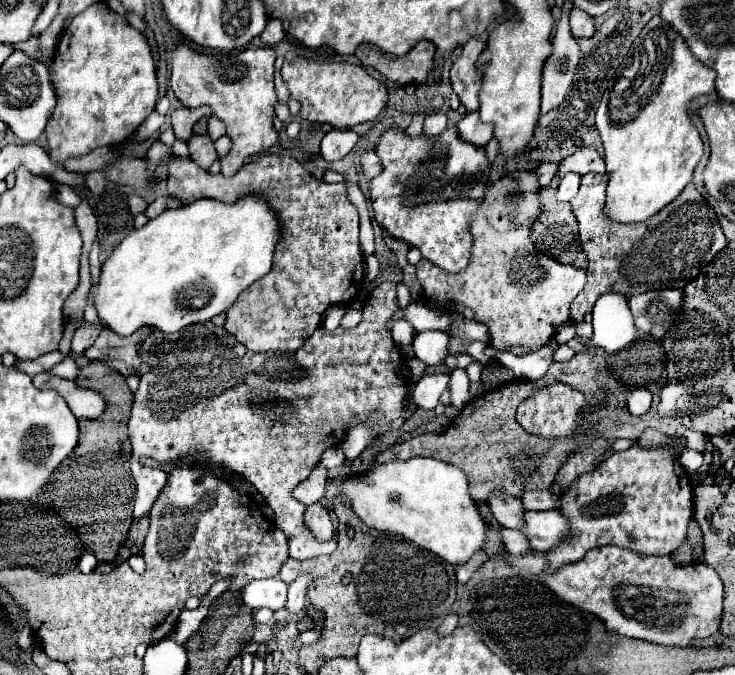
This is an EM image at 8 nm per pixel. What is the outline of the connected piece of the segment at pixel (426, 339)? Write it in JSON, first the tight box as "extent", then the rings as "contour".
{"extent":[413,331,449,365],"contour":[[[445,331],[415,333],[413,351],[427,365],[443,365],[449,357],[449,335]]]}

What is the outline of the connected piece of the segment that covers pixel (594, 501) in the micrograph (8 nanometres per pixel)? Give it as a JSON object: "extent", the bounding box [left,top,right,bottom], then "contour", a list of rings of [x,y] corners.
{"extent":[505,445,693,577],"contour":[[[633,445],[627,451],[617,451],[609,459],[605,459],[593,473],[587,473],[579,477],[567,493],[561,495],[563,509],[561,513],[569,519],[571,523],[571,533],[573,539],[565,545],[559,545],[557,549],[545,551],[545,553],[533,553],[525,557],[515,557],[505,553],[505,559],[511,563],[517,575],[523,577],[533,577],[541,573],[541,569],[557,569],[565,563],[579,561],[589,549],[593,547],[603,547],[603,545],[617,545],[617,547],[627,547],[637,553],[645,555],[669,555],[673,553],[683,541],[687,533],[687,523],[693,517],[693,487],[691,487],[691,477],[687,475],[685,469],[681,469],[681,463],[677,461],[677,453],[671,449],[641,449],[639,445]]]}

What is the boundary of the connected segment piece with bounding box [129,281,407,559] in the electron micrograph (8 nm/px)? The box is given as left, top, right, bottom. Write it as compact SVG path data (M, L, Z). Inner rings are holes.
M385 281L371 293L363 307L363 319L355 329L339 327L329 333L319 327L317 333L313 333L297 351L253 353L239 341L233 341L231 333L213 325L211 321L189 325L173 335L167 335L157 369L141 375L129 419L129 437L133 449L131 477L135 481L135 519L142 519L161 493L167 479L165 465L169 461L187 457L205 461L209 465L225 465L255 485L265 503L275 511L275 525L285 533L291 557L309 559L329 553L329 545L335 545L335 537L329 541L319 541L309 531L305 525L307 505L293 497L293 489L309 477L323 451L337 445L347 429L361 421L389 423L401 417L403 401L407 395L407 371L403 355L393 343L387 325L393 313L399 309L395 287L397 283ZM295 367L303 373L301 377L295 377Z

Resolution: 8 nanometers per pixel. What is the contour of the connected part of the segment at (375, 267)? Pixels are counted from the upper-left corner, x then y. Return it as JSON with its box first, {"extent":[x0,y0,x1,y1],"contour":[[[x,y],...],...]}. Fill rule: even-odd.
{"extent":[365,255,379,281],"contour":[[[365,255],[365,277],[369,281],[373,281],[379,273],[379,261],[375,255]]]}

